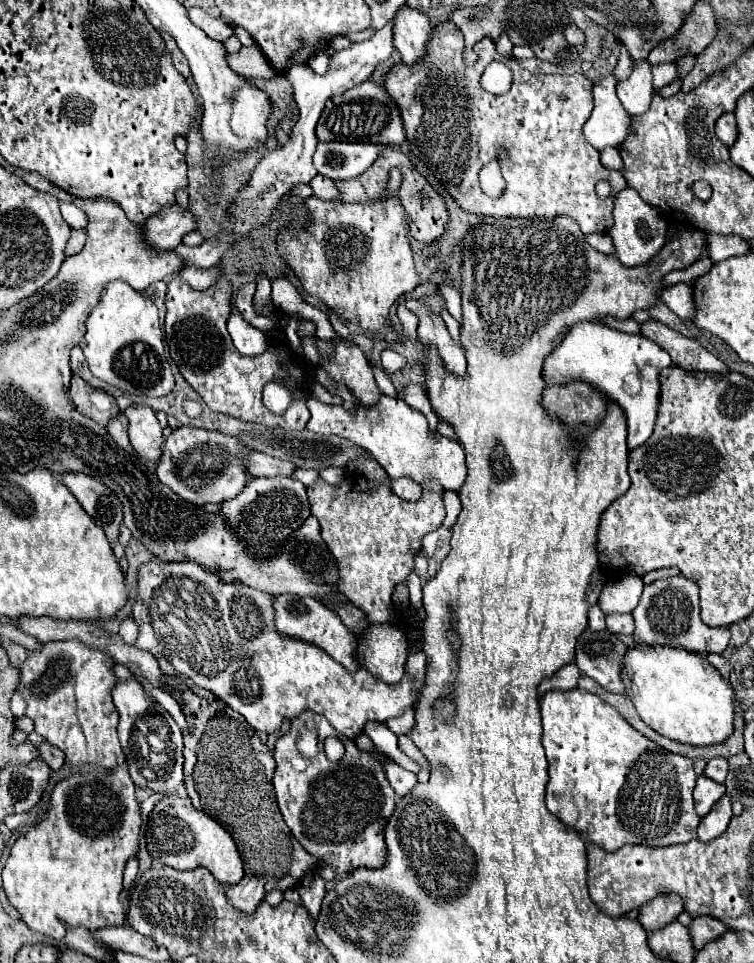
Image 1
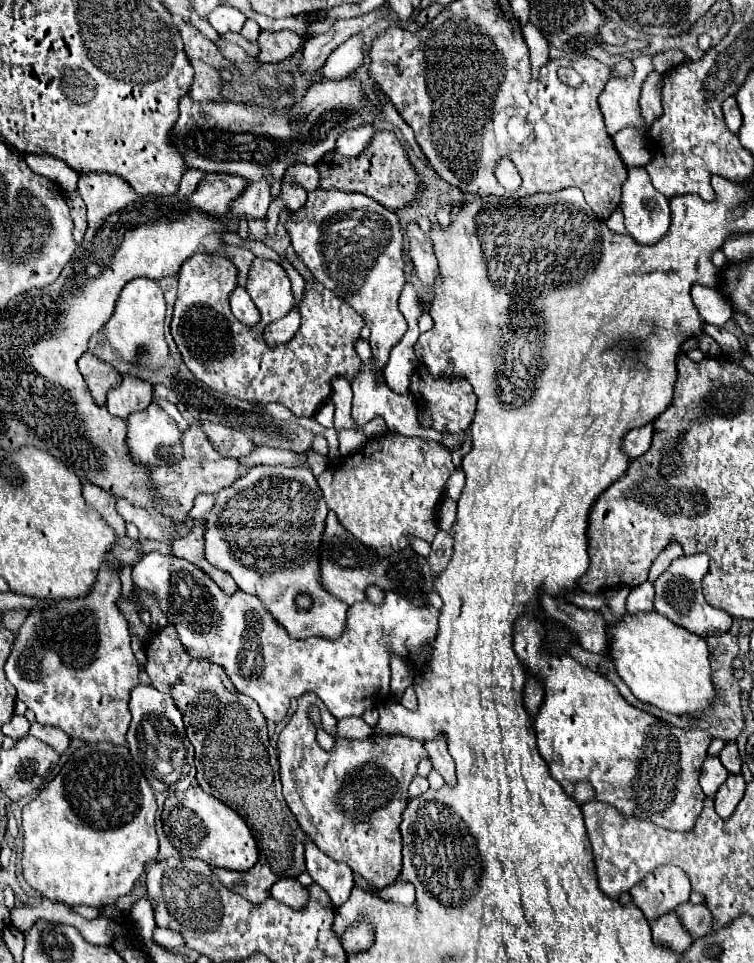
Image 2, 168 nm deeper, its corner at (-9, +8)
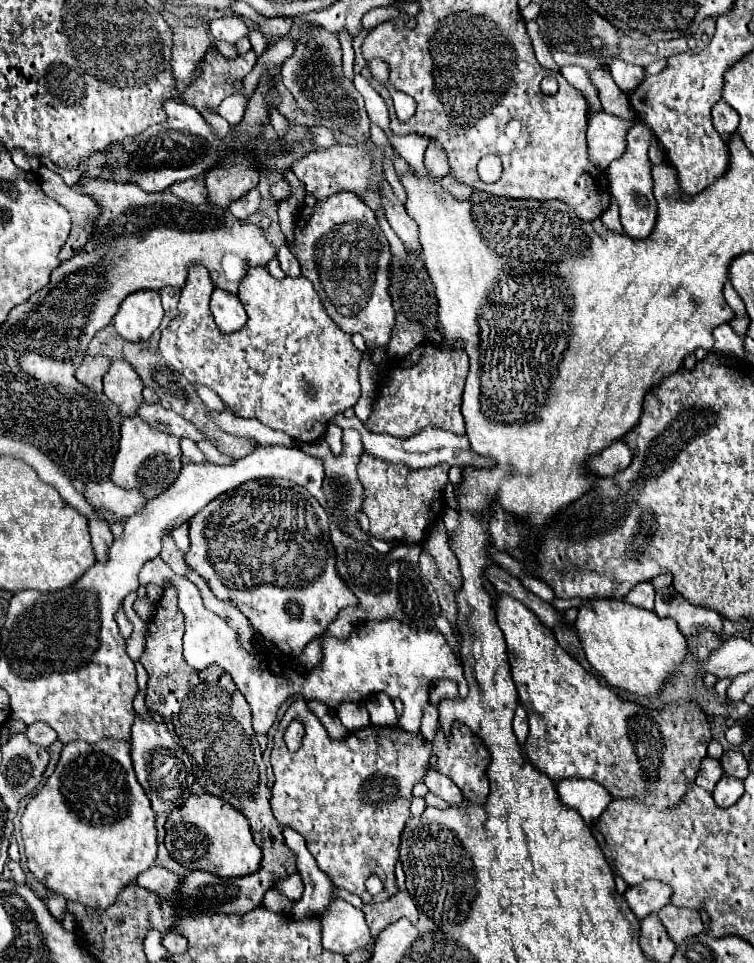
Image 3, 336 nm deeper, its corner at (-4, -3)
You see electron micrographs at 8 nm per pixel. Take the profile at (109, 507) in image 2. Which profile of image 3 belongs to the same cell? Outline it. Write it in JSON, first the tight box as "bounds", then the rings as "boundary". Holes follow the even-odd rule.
{"bounds":[88,518,112,560],"boundary":[[[90,518],[88,520],[90,526],[90,534],[92,534],[92,546],[96,552],[98,560],[106,560],[106,552],[112,544],[112,532],[110,532],[110,524],[102,518]]]}

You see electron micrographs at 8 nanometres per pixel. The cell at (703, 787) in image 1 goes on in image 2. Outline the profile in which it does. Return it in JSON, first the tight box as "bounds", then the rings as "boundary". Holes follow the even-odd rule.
{"bounds":[701,757,727,797],"boundary":[[[707,757],[705,763],[703,763],[703,769],[701,769],[701,787],[703,787],[703,793],[713,797],[719,789],[719,785],[727,779],[727,769],[721,765],[719,757]]]}

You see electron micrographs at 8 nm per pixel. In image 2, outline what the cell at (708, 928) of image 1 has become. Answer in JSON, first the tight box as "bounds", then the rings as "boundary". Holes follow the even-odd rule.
{"bounds":[675,901,711,937],"boundary":[[[689,901],[679,905],[679,909],[675,909],[683,929],[687,933],[691,933],[693,937],[703,937],[711,931],[711,913],[709,909],[701,903],[701,905],[691,905]]]}

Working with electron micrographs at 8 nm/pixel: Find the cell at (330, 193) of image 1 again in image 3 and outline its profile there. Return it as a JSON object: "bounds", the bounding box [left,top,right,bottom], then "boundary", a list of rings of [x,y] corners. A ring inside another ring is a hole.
{"bounds":[272,178,292,202],"boundary":[[[286,178],[280,180],[280,182],[276,182],[274,188],[272,188],[272,196],[274,196],[278,202],[290,198],[290,194],[292,194],[292,186],[290,186],[290,182],[288,182]]]}

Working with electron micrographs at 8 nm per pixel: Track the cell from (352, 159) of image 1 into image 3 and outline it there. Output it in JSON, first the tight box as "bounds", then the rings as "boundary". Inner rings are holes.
{"bounds":[310,126,338,148],"boundary":[[[314,126],[314,128],[310,128],[310,132],[314,132],[314,142],[318,144],[318,148],[332,148],[338,144],[336,134],[324,126],[320,126],[320,128]]]}

